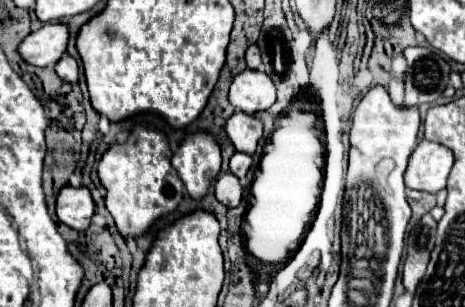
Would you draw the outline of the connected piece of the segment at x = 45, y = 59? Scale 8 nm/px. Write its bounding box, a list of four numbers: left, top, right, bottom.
[20,22,70,66]

